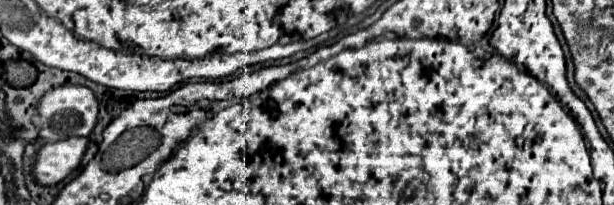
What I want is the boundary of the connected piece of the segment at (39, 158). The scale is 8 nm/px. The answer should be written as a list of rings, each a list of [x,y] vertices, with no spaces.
[[[70,137],[56,143],[46,143],[36,155],[34,175],[38,183],[56,185],[66,179],[72,171],[78,169],[86,147],[86,137]]]

